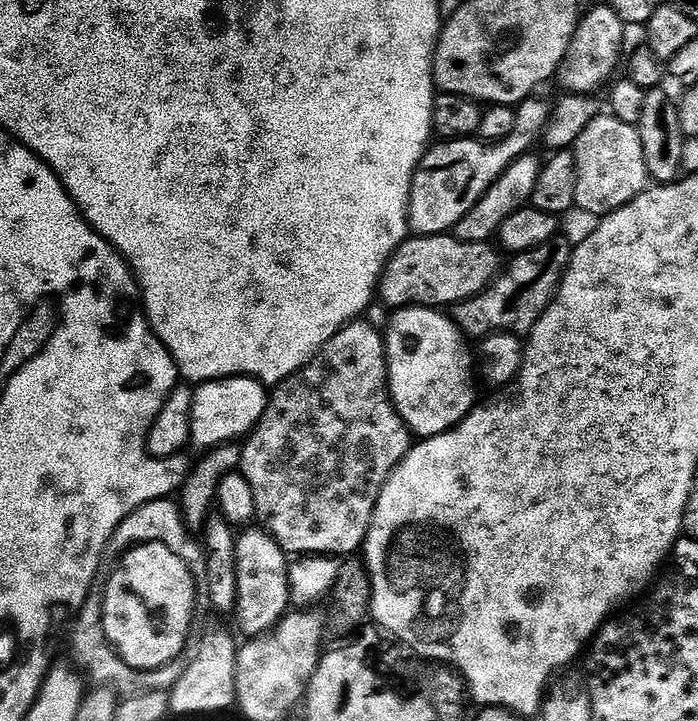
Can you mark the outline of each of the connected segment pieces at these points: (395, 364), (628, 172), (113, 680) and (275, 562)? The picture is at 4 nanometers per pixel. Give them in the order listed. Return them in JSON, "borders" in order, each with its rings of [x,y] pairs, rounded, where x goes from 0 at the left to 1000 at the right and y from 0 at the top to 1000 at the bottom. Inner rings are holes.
{"borders":[[[[585,423],[566,429],[550,458],[556,540],[567,571],[600,609],[626,605],[678,570],[679,494],[652,445],[632,429]],[[642,437],[642,440],[639,438]]],[[[854,160],[825,193],[818,214],[825,222],[824,287],[844,294],[852,302],[864,302],[872,294],[883,294],[897,286],[910,272],[924,265],[930,254],[915,182],[880,160]]],[[[138,816],[126,821],[122,835],[110,845],[102,861],[100,907],[110,925],[125,926],[129,936],[135,938],[143,949],[159,949],[181,965],[195,965],[201,961],[218,963],[221,957],[242,958],[259,940],[266,929],[268,917],[261,913],[246,915],[229,926],[203,931],[181,922],[162,902],[160,895],[150,885],[150,870],[146,868],[146,846],[149,838],[148,822]]],[[[361,730],[338,745],[338,806],[341,821],[335,856],[351,883],[375,882],[388,877],[414,847],[413,788],[414,773],[394,749],[371,731]]]]}

